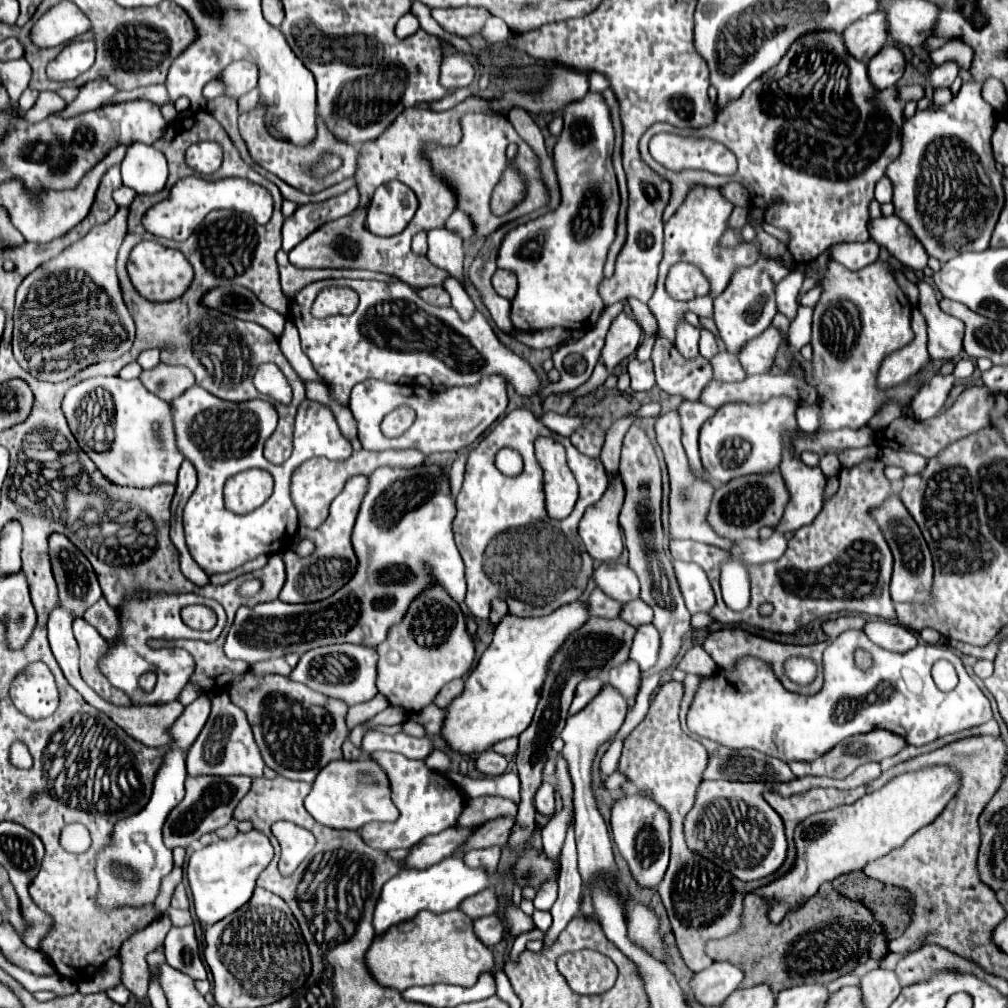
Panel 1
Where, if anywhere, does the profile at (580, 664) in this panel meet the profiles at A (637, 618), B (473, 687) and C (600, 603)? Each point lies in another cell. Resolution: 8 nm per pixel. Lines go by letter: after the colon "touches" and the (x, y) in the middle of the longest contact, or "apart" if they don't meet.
A: touches (627, 622)
B: touches (564, 643)
C: touches (605, 617)

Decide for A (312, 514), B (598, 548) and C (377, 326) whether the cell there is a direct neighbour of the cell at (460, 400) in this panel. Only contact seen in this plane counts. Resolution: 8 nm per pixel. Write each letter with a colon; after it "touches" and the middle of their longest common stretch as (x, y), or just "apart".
A: touches (397, 448)
B: apart
C: touches (479, 381)

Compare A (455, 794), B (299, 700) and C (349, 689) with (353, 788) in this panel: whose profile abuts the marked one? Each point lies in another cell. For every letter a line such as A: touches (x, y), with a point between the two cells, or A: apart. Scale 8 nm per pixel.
A: touches (391, 796)
B: touches (324, 767)
C: apart

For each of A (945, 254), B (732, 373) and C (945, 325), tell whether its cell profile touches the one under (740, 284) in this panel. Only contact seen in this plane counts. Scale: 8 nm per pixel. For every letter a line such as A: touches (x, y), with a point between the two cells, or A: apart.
A: apart
B: touches (729, 351)
C: apart

